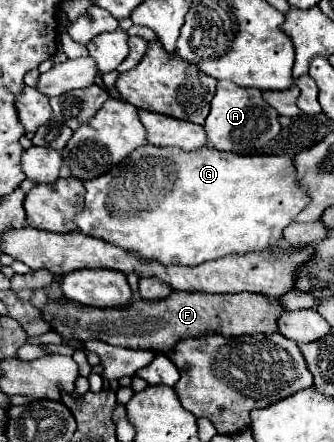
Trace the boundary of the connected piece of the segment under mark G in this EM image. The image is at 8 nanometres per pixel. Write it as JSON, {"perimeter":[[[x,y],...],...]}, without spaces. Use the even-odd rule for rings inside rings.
{"perimeter":[[[143,145],[141,149],[135,149],[121,165],[113,167],[109,173],[85,181],[85,209],[79,211],[75,215],[75,225],[81,233],[91,235],[91,237],[99,237],[115,247],[121,247],[125,251],[135,253],[141,261],[159,261],[161,265],[201,265],[205,261],[211,259],[221,259],[227,255],[235,255],[235,253],[251,253],[251,251],[263,251],[267,245],[273,245],[277,241],[283,239],[281,231],[291,223],[291,219],[307,205],[307,197],[305,193],[301,193],[301,189],[297,189],[295,185],[295,169],[291,163],[291,157],[281,157],[281,155],[235,155],[229,151],[217,151],[211,149],[209,145],[205,149],[193,151],[193,153],[185,153],[181,149],[161,149],[161,147],[153,147],[153,145]]]}

